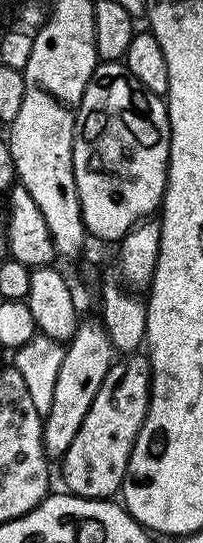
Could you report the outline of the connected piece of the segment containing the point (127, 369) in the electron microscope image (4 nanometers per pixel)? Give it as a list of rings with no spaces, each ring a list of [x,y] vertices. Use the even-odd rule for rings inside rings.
[[[130,354],[110,365],[101,390],[96,394],[80,430],[76,430],[76,438],[72,438],[61,457],[65,491],[87,496],[90,500],[101,500],[113,497],[128,479],[126,467],[130,465],[134,440],[138,437],[150,401],[150,362],[145,355],[140,355]]]

